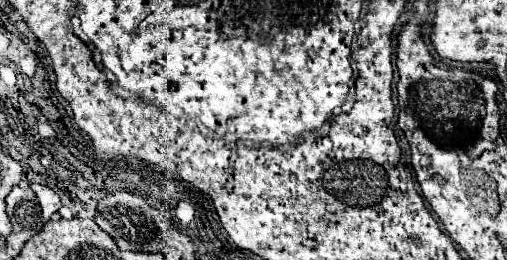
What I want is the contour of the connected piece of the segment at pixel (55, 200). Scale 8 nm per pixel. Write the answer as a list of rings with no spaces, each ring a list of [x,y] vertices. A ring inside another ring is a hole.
[[[31,184],[31,190],[35,192],[39,206],[41,206],[41,214],[43,220],[47,222],[59,208],[61,208],[61,198],[57,196],[57,192],[53,192],[49,186],[41,186],[41,184]]]

